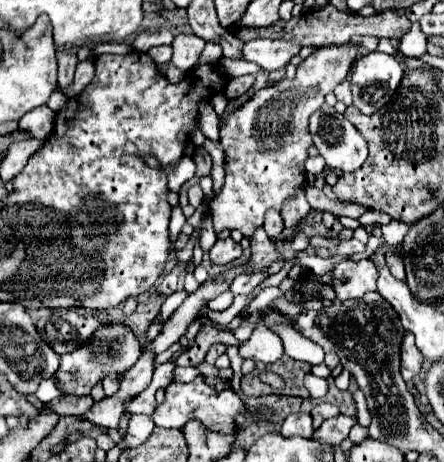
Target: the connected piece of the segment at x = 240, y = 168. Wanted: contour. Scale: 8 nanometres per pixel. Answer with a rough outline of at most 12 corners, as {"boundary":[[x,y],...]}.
{"boundary":[[315,50],[221,126],[215,232],[249,238],[303,188],[309,116],[359,56]]}

